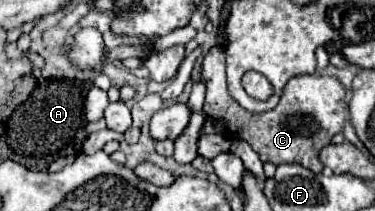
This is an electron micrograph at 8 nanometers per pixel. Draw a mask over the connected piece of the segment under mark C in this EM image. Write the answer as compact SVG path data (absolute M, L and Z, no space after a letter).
M212 48L202 62L202 80L206 82L206 100L204 114L210 118L220 118L226 124L228 136L246 140L262 158L262 162L280 164L300 164L314 174L320 174L324 164L320 162L320 150L332 144L332 136L342 132L344 122L348 120L348 102L346 88L334 76L322 74L304 74L288 80L280 104L262 114L244 110L228 92L226 86L226 52L222 48Z

